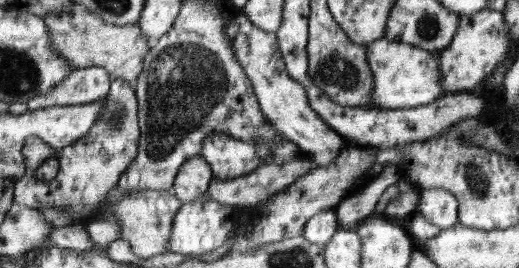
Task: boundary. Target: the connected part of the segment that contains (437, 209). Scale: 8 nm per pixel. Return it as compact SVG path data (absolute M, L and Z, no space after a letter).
M441 188L420 190L416 214L437 225L441 230L459 224L457 200Z

